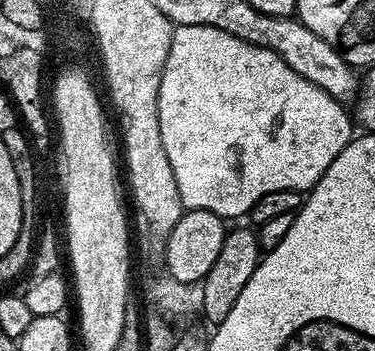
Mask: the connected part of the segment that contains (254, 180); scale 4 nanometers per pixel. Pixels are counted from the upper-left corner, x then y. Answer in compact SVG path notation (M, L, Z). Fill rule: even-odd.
M193 24L192 26L175 26L171 32L171 47L169 56L165 60L165 68L161 76L161 88L159 89L159 123L161 124L161 144L165 144L165 156L169 156L169 168L173 168L173 176L177 180L177 192L181 196L181 204L184 211L204 210L213 212L217 217L224 220L239 218L250 215L253 204L261 200L269 192L285 192L297 190L300 192L310 191L325 176L325 168L341 156L341 152L352 140L353 118L348 107L338 102L329 92L317 88L305 76L293 72L285 60L277 52L269 48L261 48L257 44L249 44L221 28Z

